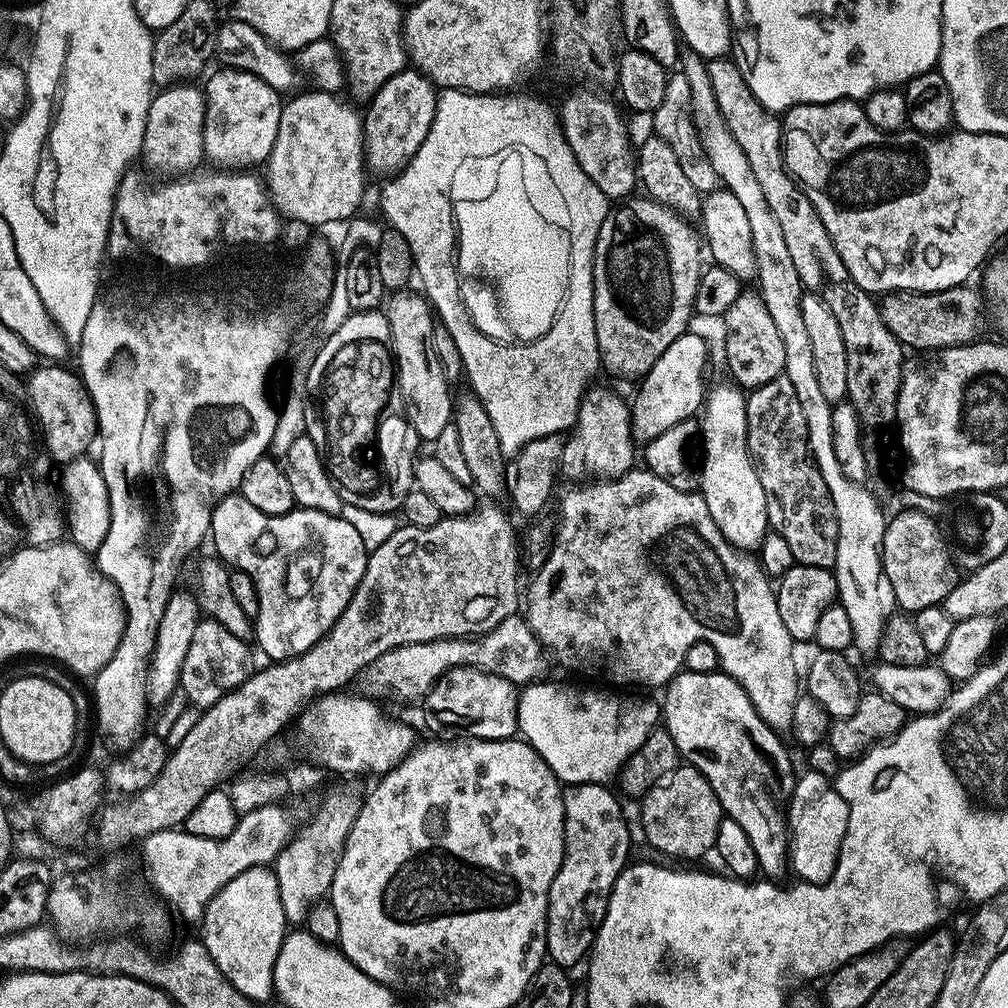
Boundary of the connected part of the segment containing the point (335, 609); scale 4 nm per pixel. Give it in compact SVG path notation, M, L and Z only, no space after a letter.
M233 494L224 497L216 503L216 507L212 509L212 527L210 529L210 544L216 547L215 555L224 562L233 560L235 567L241 572L250 574L250 578L256 587L258 594L258 614L254 618L255 625L255 643L260 643L260 648L269 657L272 662L282 660L293 660L296 656L301 656L306 650L310 650L315 644L332 631L334 622L338 622L338 618L342 614L342 610L346 610L346 606L350 602L350 598L354 594L354 590L358 586L358 582L362 582L362 574L368 565L368 557L370 549L362 542L362 534L358 534L358 530L354 530L351 519L345 518L343 515L331 516L325 512L318 510L310 510L309 508L301 508L299 506L292 511L282 514L281 516L271 516L262 510L258 510L258 506L251 504L245 496Z

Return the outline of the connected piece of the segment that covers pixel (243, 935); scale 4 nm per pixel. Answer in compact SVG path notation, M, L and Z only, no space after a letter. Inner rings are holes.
M271 867L250 868L242 870L236 878L230 878L222 890L214 894L214 898L204 907L204 919L199 921L199 939L206 946L214 966L222 970L222 974L246 998L263 1002L273 999L272 974L274 962L278 958L278 950L286 935L286 921L282 910L282 898L278 894L278 878Z

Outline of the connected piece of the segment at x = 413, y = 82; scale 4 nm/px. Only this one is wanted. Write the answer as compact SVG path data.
M405 70L394 74L380 87L367 105L368 113L362 116L366 164L376 172L399 173L418 154L418 146L426 142L426 134L434 122L437 89L421 72Z

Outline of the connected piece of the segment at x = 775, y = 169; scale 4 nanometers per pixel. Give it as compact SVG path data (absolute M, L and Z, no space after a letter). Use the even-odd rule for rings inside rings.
M720 57L707 61L707 65L715 101L718 102L727 128L734 135L735 141L742 146L758 184L765 186L771 178L777 178L782 182L787 181L790 173L784 165L781 121L773 113L765 111L757 102L753 92L746 86L745 79L742 78L741 71L738 70L734 60L729 57Z

